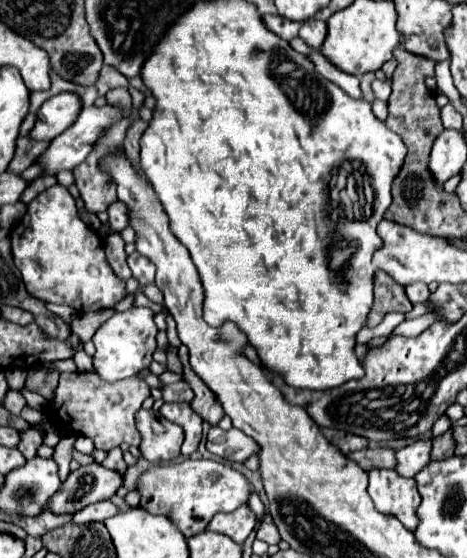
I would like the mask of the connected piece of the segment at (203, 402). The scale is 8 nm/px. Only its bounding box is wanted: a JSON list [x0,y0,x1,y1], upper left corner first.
[180,345,224,425]

